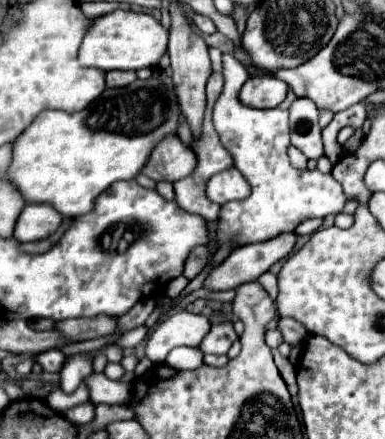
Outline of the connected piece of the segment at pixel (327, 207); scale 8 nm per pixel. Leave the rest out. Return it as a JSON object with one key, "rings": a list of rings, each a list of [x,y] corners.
{"rings":[[[229,53],[223,55],[225,87],[213,109],[213,123],[225,149],[233,155],[235,167],[251,185],[251,195],[243,201],[231,201],[221,207],[217,223],[217,247],[231,243],[241,247],[247,243],[267,241],[279,233],[295,231],[307,219],[337,215],[345,205],[341,185],[325,173],[299,171],[289,163],[289,111],[253,109],[239,101],[241,85],[249,79],[245,67]]]}

